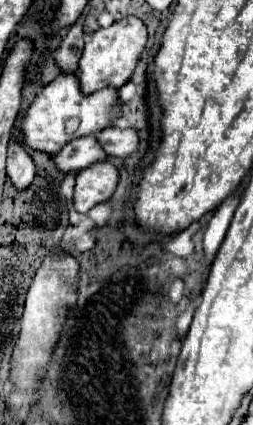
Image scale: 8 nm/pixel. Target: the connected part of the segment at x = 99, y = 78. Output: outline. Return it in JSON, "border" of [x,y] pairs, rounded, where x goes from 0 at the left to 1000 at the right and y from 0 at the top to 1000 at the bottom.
{"border":[[[490,40],[419,68],[372,73],[348,87],[324,134],[316,134],[316,158],[308,158],[316,162],[316,176],[308,176],[316,214],[332,224],[348,224],[348,219],[395,214],[411,205],[474,209],[530,172],[553,125],[577,111],[577,96],[585,96],[585,73],[577,73],[577,59],[545,40]]]}

